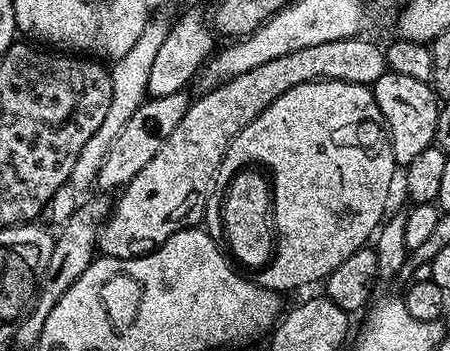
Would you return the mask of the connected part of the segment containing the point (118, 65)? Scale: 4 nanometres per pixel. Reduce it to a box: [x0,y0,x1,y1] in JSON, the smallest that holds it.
[68,25,166,192]

